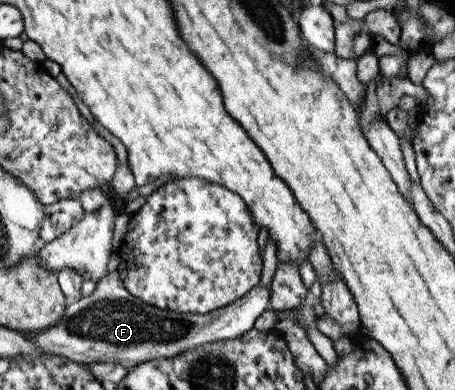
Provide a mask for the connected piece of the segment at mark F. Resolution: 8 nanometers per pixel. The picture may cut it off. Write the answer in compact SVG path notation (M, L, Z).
M110 270L106 277L97 282L92 295L67 307L60 323L40 331L38 335L24 335L38 351L67 356L74 362L88 365L91 362L116 363L130 370L156 359L175 358L175 355L187 353L194 347L239 338L251 331L258 317L270 309L270 284L259 284L231 306L209 314L168 312L131 295L119 272Z

